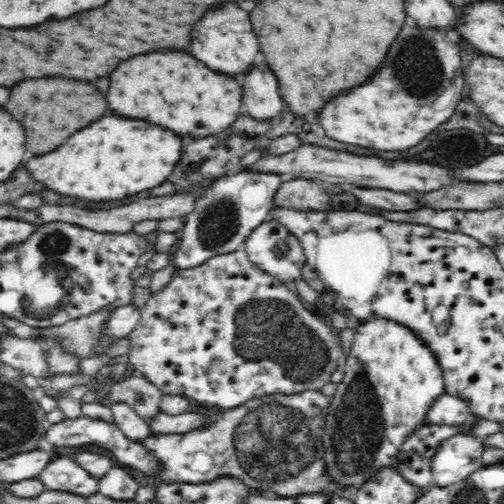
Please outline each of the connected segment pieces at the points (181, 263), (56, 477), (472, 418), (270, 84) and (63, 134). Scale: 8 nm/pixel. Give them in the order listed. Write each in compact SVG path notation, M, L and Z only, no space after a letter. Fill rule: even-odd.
M241 168L218 177L198 200L197 210L188 216L181 229L180 244L173 249L177 268L195 267L219 254L240 250L249 234L267 221L272 212L271 194L278 190L282 173Z
M56 454L39 470L45 488L66 489L87 495L98 491L97 478L70 454Z
M444 393L430 408L426 423L449 426L460 432L471 432L478 421L479 418L466 406L466 401Z
M256 68L244 78L242 104L248 117L258 122L270 120L282 112L282 100L270 70Z
M64 78L20 82L16 88L12 88L10 100L4 104L4 108L8 110L8 114L14 116L16 122L20 122L22 126L28 126L24 130L28 136L28 150L32 154L46 154L56 150L74 132L90 126L92 122L100 120L108 112L106 98L92 84L72 82ZM18 100L22 100L22 106L26 106L28 112L20 112L20 114L14 112L14 108L18 106Z

